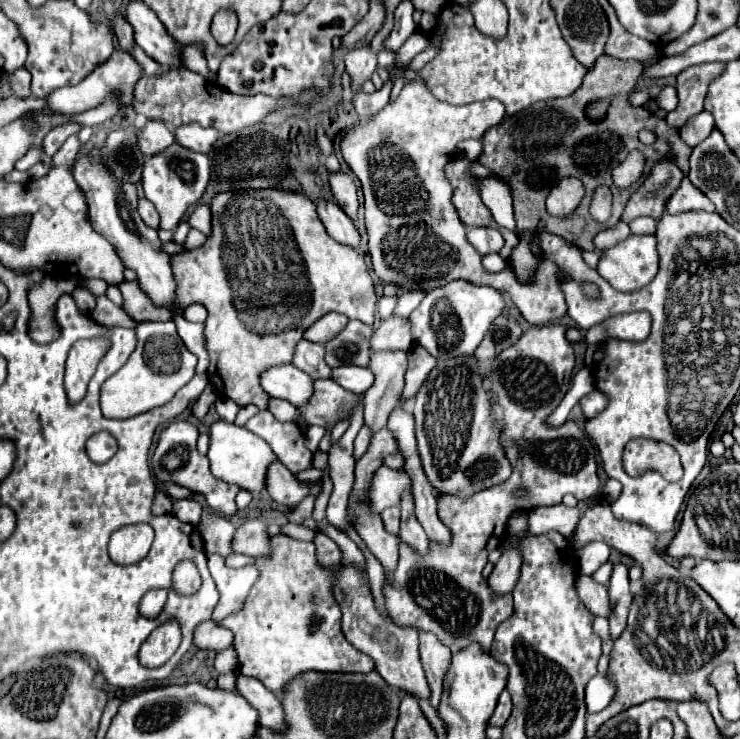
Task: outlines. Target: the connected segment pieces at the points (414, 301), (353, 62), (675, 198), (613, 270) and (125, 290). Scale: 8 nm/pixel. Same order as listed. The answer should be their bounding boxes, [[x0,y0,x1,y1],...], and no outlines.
[[394,290,424,316],[346,46,376,92],[666,176,714,214],[596,234,658,292],[120,282,172,322]]

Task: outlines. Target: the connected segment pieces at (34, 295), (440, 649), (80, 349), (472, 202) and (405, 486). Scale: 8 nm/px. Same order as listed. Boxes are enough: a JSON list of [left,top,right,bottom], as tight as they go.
[[28,276,78,344],[420,634,450,708],[64,340,108,402],[444,158,494,226],[368,466,412,512]]

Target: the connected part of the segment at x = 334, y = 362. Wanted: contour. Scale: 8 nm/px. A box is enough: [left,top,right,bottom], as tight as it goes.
[324,320,372,368]

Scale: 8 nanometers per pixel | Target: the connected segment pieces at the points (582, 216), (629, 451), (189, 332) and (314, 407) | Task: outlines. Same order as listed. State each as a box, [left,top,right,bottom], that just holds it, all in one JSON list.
[[478,54,692,278],[622,438,683,482],[174,310,208,374],[298,380,360,426]]

